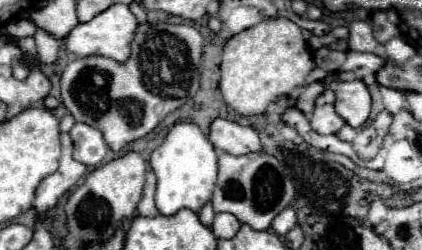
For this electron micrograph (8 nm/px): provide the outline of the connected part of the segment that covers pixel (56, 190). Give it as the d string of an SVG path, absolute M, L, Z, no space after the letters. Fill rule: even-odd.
M61 134L61 162L55 174L47 176L39 188L37 188L37 196L33 206L39 212L45 212L49 208L53 208L57 204L57 200L69 192L73 186L77 186L77 182L81 180L81 176L87 172L85 164L73 160L71 156L73 152L73 142L69 138L69 134Z

